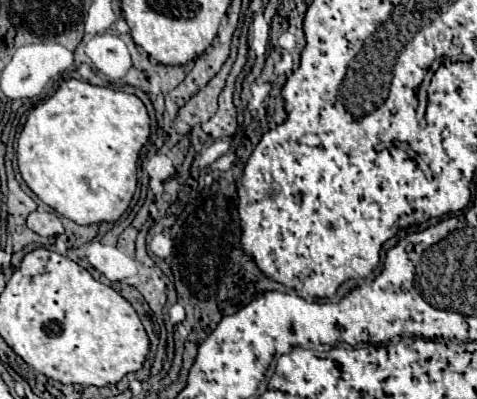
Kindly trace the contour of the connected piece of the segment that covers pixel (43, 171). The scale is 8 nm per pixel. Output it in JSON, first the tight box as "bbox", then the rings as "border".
{"bbox":[18,79,150,225],"border":[[[66,79],[56,93],[36,105],[18,139],[18,171],[26,185],[54,211],[78,225],[114,223],[128,209],[136,191],[140,149],[150,137],[150,117],[144,103],[124,91],[96,87],[78,79]]]}

